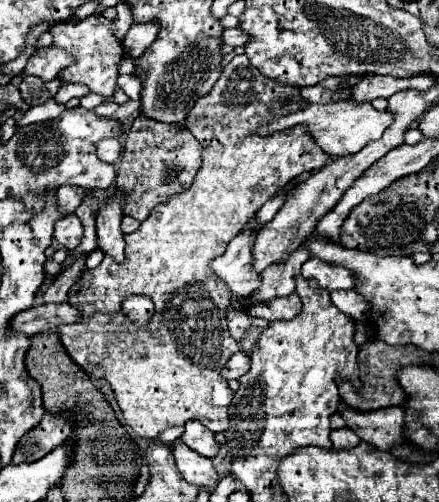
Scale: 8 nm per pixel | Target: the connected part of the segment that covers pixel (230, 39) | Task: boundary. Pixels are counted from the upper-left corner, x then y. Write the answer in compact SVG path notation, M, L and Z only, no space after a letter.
M240 28L224 30L224 34L222 34L222 42L228 46L246 46L248 40L250 40L250 36L246 36L246 32L242 32Z

